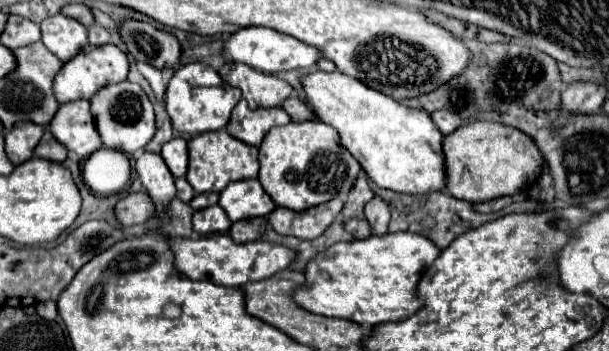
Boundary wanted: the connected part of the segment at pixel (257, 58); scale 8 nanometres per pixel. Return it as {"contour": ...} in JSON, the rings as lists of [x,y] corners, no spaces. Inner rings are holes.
{"contour":[[[247,27],[239,29],[223,43],[223,59],[245,63],[261,73],[279,73],[279,71],[291,71],[291,69],[309,69],[317,63],[319,51],[311,45],[303,45],[295,37],[289,37],[285,33],[277,33],[275,29],[263,29],[263,27]]]}

